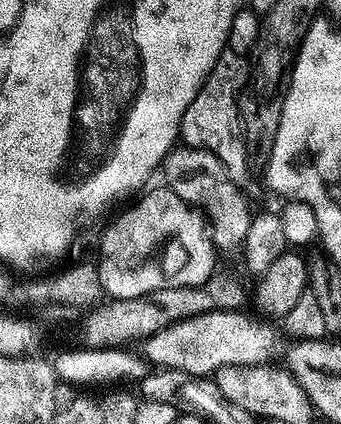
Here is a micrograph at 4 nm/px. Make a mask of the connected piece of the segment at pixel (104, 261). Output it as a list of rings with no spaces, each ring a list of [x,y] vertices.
[[[148,188],[131,203],[136,205],[128,204],[116,221],[108,223],[99,241],[97,272],[108,298],[137,299],[155,289],[204,285],[216,272],[217,250],[204,214],[185,203],[172,189],[158,188]]]

